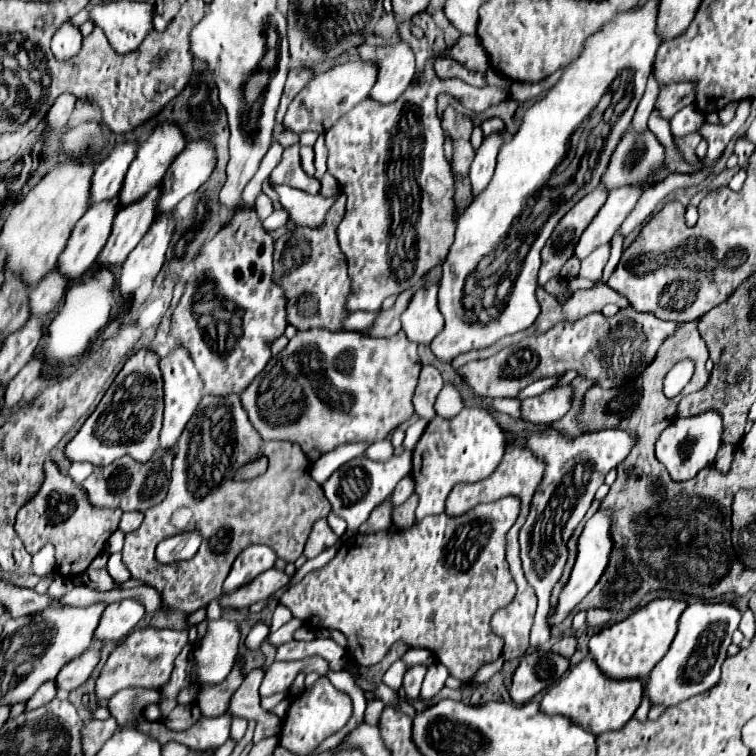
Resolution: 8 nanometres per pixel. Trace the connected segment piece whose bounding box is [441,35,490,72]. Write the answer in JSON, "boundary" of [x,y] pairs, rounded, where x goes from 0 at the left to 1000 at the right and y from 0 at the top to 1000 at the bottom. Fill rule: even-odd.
{"boundary":[[[610,46],[602,60],[583,73],[591,73],[626,94],[643,95],[648,89],[646,73],[639,67],[634,52],[623,46]]]}

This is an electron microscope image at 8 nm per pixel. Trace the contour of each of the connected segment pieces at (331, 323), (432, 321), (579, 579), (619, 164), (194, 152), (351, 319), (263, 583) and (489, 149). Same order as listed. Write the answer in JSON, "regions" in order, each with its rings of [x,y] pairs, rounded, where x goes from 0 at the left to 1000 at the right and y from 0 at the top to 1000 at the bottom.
{"regions":[[[[451,255],[438,274],[430,298],[422,303],[390,303],[380,306],[364,321],[364,366],[374,366],[372,380],[382,396],[380,422],[396,438],[414,433],[448,438],[456,419],[456,396],[462,390],[464,369],[459,364],[456,337],[446,321],[446,298],[456,284],[456,258]]],[[[567,372],[552,382],[530,417],[533,438],[546,454],[567,456],[573,446],[586,435],[586,417],[578,406],[578,374]]],[[[792,673],[774,694],[769,710],[766,710],[766,731],[763,731],[763,742],[761,742],[761,750],[755,755],[755,763],[753,763],[753,771],[747,774],[747,779],[742,782],[739,787],[739,798],[734,803],[734,811],[731,816],[726,816],[726,827],[734,827],[734,824],[742,824],[753,808],[784,779],[784,774],[790,774],[790,769],[795,766],[795,758],[800,755],[800,747],[806,747],[806,731],[811,726],[811,713],[808,713],[808,681],[811,681],[811,673]]],[[[832,171],[813,197],[808,216],[798,231],[803,253],[824,245],[856,245],[861,229],[874,224],[877,194],[861,173],[851,179]]],[[[276,187],[247,189],[216,234],[210,282],[229,279],[242,261],[258,255],[276,237],[282,216],[287,216],[287,202]]],[[[472,411],[472,414],[464,414],[456,419],[454,425],[454,438],[478,438],[483,433],[491,430],[491,425],[496,422],[499,414],[483,414],[483,411]]],[[[353,753],[351,758],[337,763],[329,774],[313,779],[311,784],[303,784],[300,790],[295,787],[292,800],[306,803],[306,806],[321,806],[321,803],[329,803],[345,792],[356,792],[361,784],[380,776],[382,771],[385,771],[385,763],[377,761],[374,755]]],[[[652,176],[644,184],[639,184],[620,226],[623,237],[623,253],[631,261],[649,239],[652,224],[655,224],[655,208],[660,202],[660,194],[665,192],[665,176]]]]}

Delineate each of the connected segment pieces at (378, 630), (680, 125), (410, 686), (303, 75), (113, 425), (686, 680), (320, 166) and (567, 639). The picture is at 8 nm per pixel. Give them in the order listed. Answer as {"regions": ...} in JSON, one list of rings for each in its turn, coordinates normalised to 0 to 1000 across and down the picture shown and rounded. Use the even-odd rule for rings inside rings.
{"regions":[[[[665,657],[663,663],[626,671],[615,684],[610,681],[610,688],[583,679],[552,687],[541,700],[515,697],[509,702],[472,706],[452,718],[434,746],[407,758],[398,771],[374,782],[369,798],[377,800],[390,819],[409,824],[414,832],[448,832],[462,848],[459,869],[478,882],[499,880],[522,848],[536,848],[546,856],[567,858],[581,877],[586,877],[594,890],[618,909],[636,880],[660,872],[665,864],[663,843],[649,835],[649,816],[657,806],[673,800],[684,782],[668,742],[668,708],[687,681],[687,668],[684,657]],[[544,702],[546,724],[538,724]],[[612,713],[623,716],[623,726],[589,726],[594,716],[612,718]]],[[[911,139],[911,142],[901,144],[890,155],[890,160],[885,160],[885,165],[888,165],[890,181],[903,181],[903,179],[911,179],[911,176],[922,176],[930,160],[933,160],[933,155],[927,149],[922,149],[919,139]]],[[[549,880],[549,882],[544,882],[544,885],[536,890],[533,914],[538,917],[541,925],[552,925],[552,922],[554,922],[554,911],[557,911],[557,903],[560,903],[562,890],[565,890],[565,880]]],[[[393,90],[382,95],[372,128],[372,139],[369,139],[369,147],[365,149],[365,167],[373,165],[377,147],[380,147],[385,134],[414,101],[415,98],[409,97],[405,90]]],[[[184,462],[181,467],[171,470],[128,541],[110,560],[104,573],[86,589],[83,602],[89,610],[115,610],[120,615],[144,615],[163,602],[192,612],[197,604],[202,604],[210,589],[213,541],[216,504],[210,491],[210,472],[197,462]]],[[[964,795],[914,798],[898,819],[898,835],[888,851],[888,858],[869,877],[853,903],[861,930],[888,935],[946,909],[954,893],[954,877],[959,874],[959,861],[967,853],[967,840],[975,832],[978,821],[980,808]]],[[[427,179],[422,181],[422,187],[417,189],[417,221],[419,221],[419,237],[425,237],[425,231],[433,226],[433,218],[430,218],[430,213],[434,209],[434,198],[430,193],[430,184],[427,184]]],[[[747,840],[747,843],[742,843],[739,848],[734,848],[729,858],[731,858],[734,864],[745,866],[745,869],[755,869],[755,866],[761,864],[761,856],[763,856],[761,840]]]]}

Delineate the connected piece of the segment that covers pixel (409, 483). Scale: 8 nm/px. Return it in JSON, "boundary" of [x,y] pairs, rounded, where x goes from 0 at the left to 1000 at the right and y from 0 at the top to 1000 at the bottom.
{"boundary":[[[538,628],[538,631],[530,634],[528,642],[520,647],[520,652],[517,652],[517,668],[520,668],[520,671],[530,668],[544,652],[546,652],[546,631]]]}

